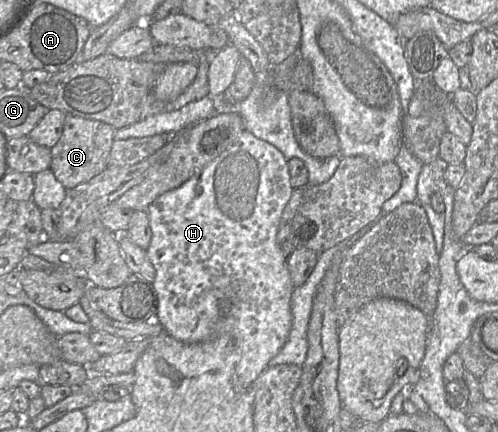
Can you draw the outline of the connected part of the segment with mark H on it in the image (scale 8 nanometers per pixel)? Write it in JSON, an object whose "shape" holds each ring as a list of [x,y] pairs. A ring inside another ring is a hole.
{"shape":[[[242,130],[239,133],[239,135],[236,137],[236,139],[217,158],[215,158],[213,161],[207,164],[203,169],[195,173],[190,179],[188,179],[178,188],[167,191],[163,193],[162,195],[160,195],[159,197],[157,197],[146,209],[146,212],[149,218],[151,232],[152,232],[150,244],[148,248],[146,249],[146,253],[147,253],[148,259],[150,260],[151,264],[153,265],[155,269],[155,279],[153,281],[153,286],[158,295],[158,307],[157,307],[156,320],[162,325],[163,330],[166,333],[171,335],[173,338],[181,342],[185,342],[185,343],[200,343],[200,342],[204,342],[211,339],[215,335],[215,330],[216,330],[217,325],[222,322],[224,324],[224,328],[232,336],[234,340],[234,344],[235,344],[236,362],[235,362],[235,369],[234,369],[234,374],[233,374],[233,384],[238,392],[243,392],[249,389],[253,381],[269,366],[271,359],[274,358],[279,353],[279,351],[285,344],[288,338],[290,329],[292,327],[293,318],[292,318],[292,312],[291,312],[291,295],[295,287],[292,283],[291,276],[287,267],[287,257],[284,255],[277,241],[277,233],[278,233],[279,222],[280,222],[283,210],[288,204],[293,192],[294,192],[294,188],[292,187],[291,181],[290,181],[288,160],[284,157],[282,152],[279,151],[272,144],[255,137],[249,131]]]}

